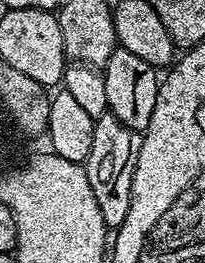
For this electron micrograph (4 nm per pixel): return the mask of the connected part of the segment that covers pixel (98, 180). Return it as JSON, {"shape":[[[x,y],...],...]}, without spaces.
{"shape":[[[104,115],[96,120],[93,127],[93,145],[89,147],[85,168],[89,187],[97,199],[97,207],[101,209],[103,222],[108,227],[122,225],[129,211],[131,184],[135,174],[135,164],[139,158],[139,143],[140,138],[136,130],[121,124],[117,118]]]}

